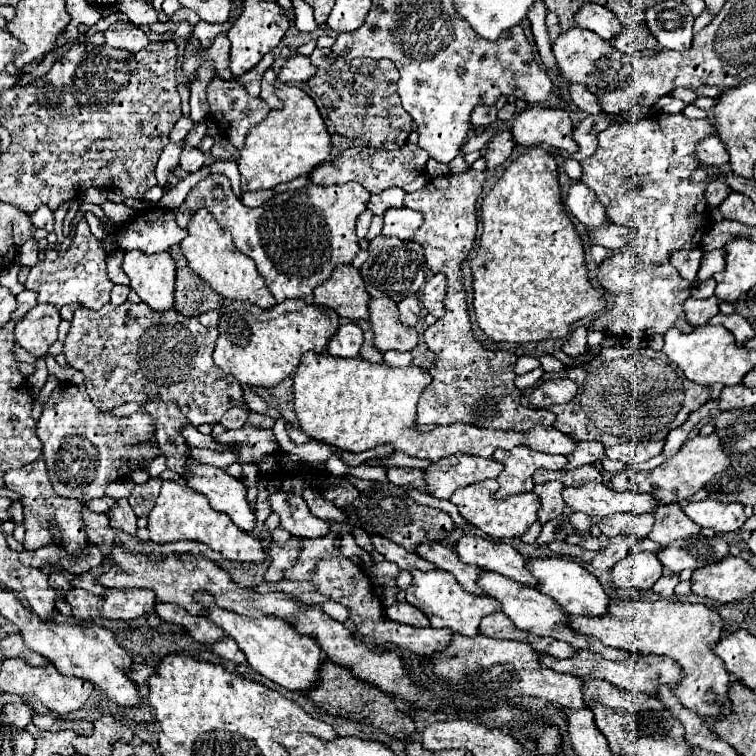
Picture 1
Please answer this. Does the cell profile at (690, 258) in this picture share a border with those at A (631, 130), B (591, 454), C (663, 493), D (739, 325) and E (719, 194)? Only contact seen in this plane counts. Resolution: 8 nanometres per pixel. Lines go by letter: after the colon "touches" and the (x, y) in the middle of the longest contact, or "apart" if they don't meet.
A: touches (675, 267)
B: apart
C: apart
D: apart
E: apart

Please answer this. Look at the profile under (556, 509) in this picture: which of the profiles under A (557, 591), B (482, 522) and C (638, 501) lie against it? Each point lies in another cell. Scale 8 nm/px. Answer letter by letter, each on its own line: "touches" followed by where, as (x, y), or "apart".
A: apart
B: touches (540, 503)
C: touches (562, 496)

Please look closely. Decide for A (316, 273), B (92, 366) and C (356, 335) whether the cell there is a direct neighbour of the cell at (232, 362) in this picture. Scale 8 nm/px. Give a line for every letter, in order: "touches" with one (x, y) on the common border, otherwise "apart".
A: touches (297, 299)
B: touches (218, 366)
C: touches (332, 336)

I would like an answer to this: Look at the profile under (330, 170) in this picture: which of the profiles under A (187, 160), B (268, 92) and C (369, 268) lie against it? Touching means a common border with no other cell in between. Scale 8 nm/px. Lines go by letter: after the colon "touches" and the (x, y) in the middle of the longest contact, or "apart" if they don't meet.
A: apart
B: apart
C: apart

